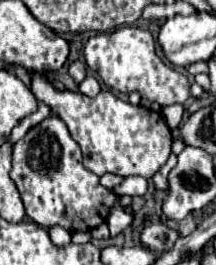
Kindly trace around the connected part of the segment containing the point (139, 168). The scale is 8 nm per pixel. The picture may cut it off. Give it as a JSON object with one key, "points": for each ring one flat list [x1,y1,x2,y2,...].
{"points":[[31,72,31,92,67,124,71,138,81,146,85,168,97,176,111,172,123,178,133,174,151,178,171,154,173,136,161,112,133,106,109,90,99,92,95,98,71,90,57,90,43,72]]}

